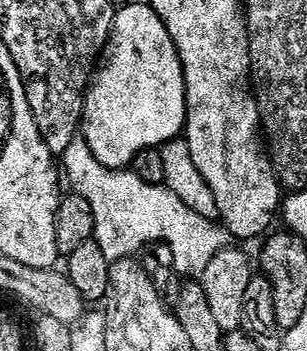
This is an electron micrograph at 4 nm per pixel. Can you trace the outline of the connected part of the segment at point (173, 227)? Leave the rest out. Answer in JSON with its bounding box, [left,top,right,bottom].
[60,136,228,276]

